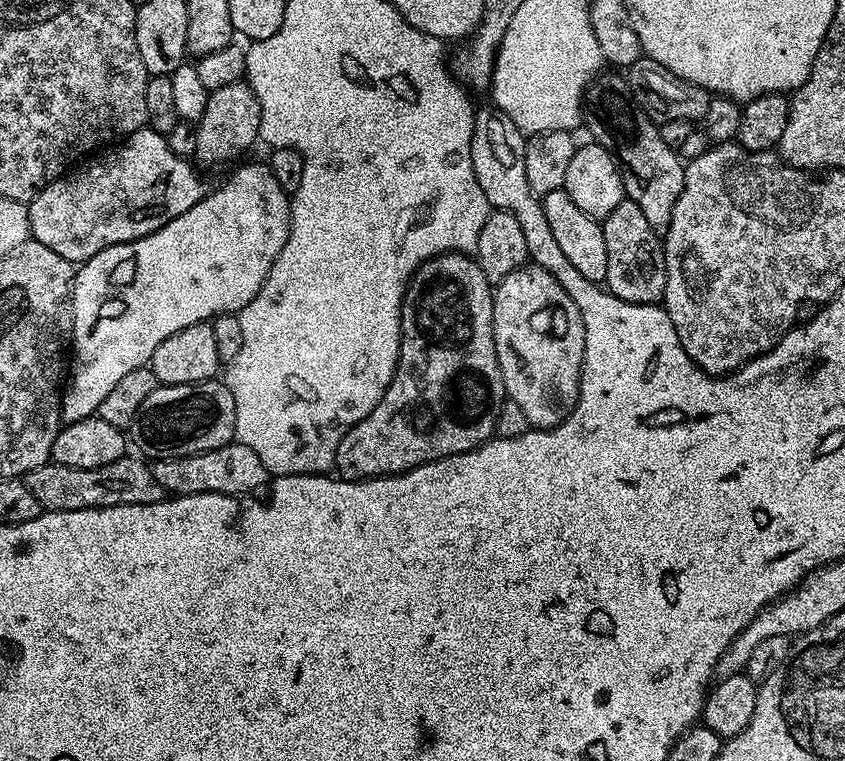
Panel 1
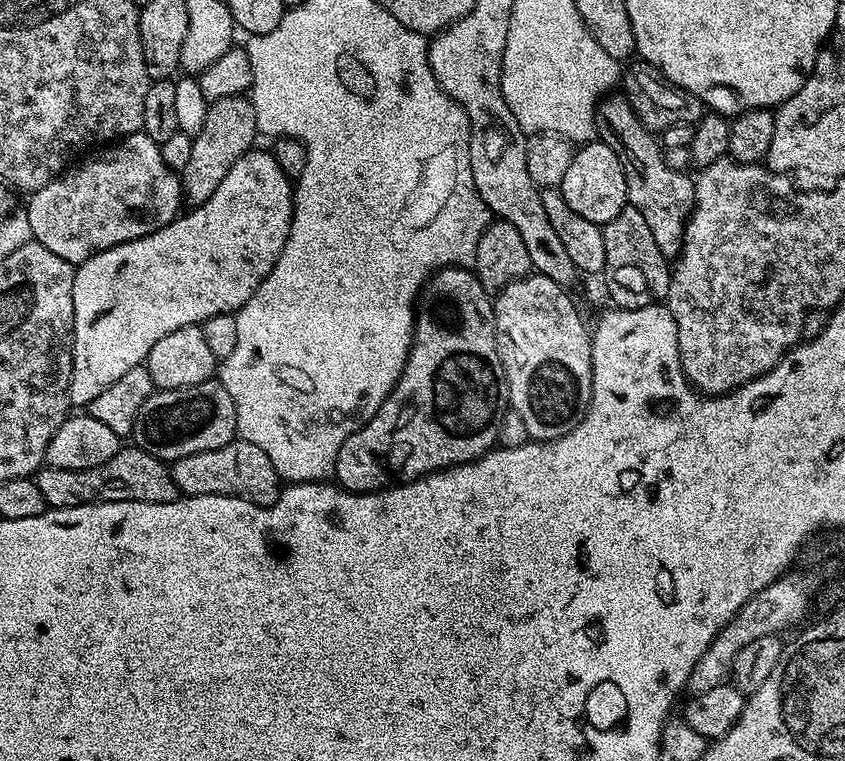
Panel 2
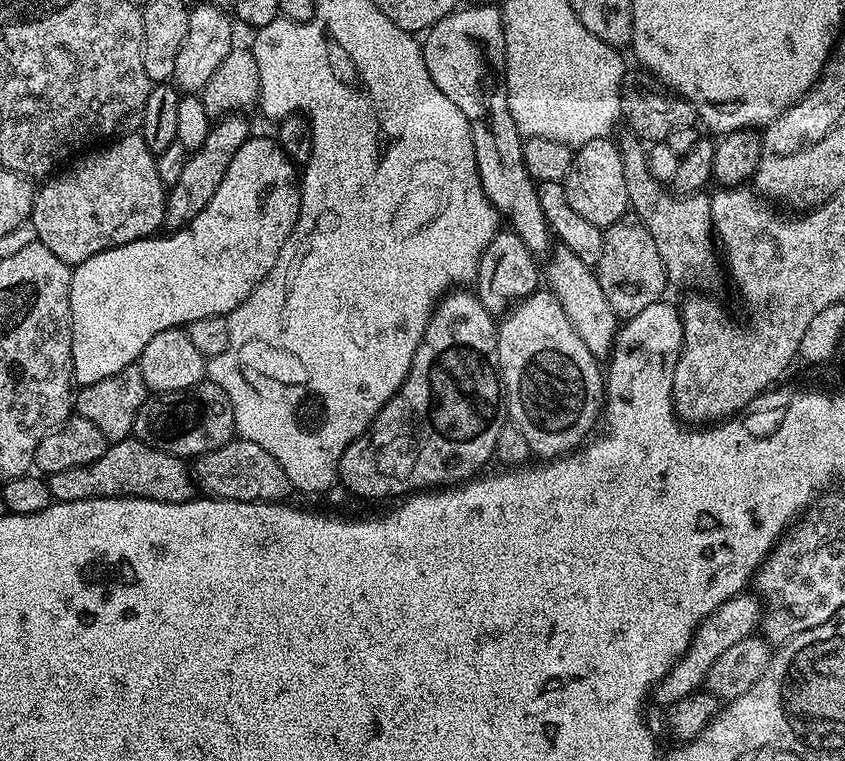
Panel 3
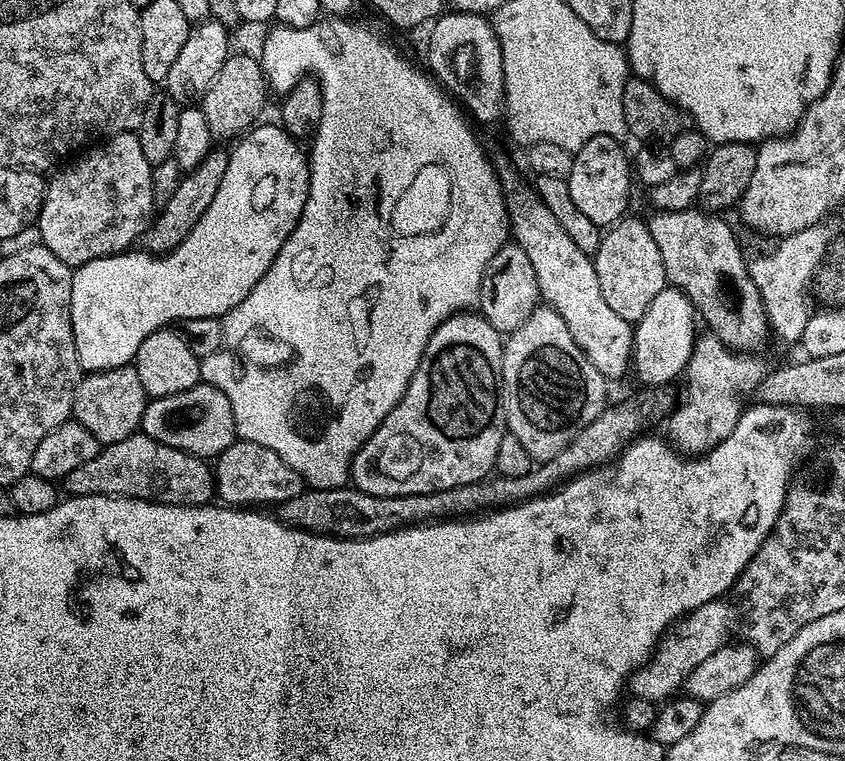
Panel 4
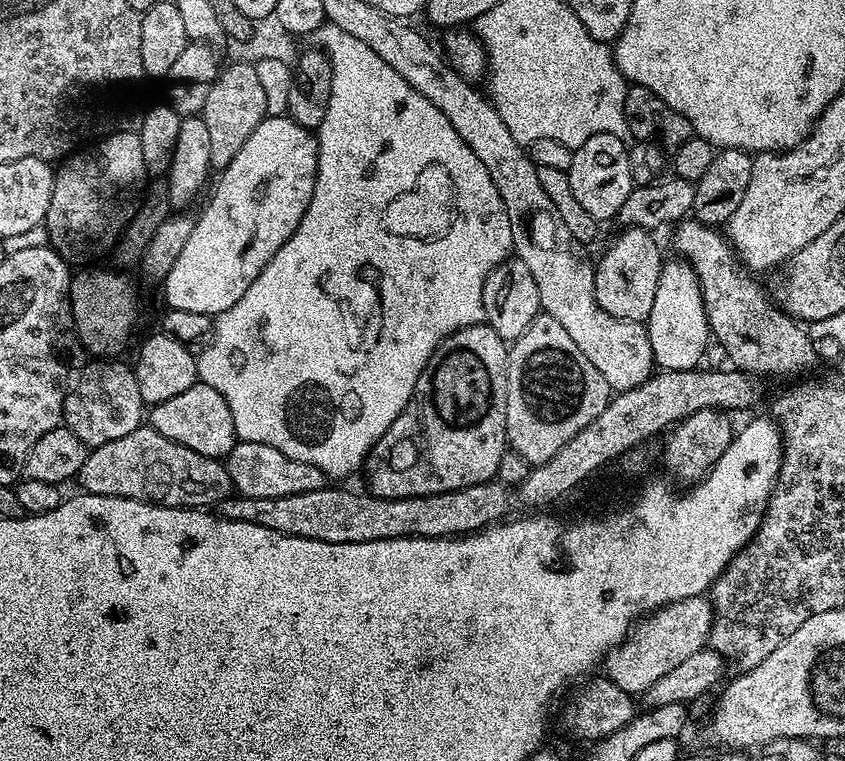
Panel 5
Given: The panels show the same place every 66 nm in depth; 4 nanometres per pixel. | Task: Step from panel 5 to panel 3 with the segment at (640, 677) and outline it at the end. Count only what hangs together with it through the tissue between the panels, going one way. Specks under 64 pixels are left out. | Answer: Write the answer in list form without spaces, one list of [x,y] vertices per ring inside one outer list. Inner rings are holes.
[[[741,594],[733,600],[727,600],[716,608],[700,624],[700,628],[692,636],[688,652],[670,669],[668,675],[656,685],[654,700],[661,706],[667,706],[686,698],[686,694],[697,691],[707,681],[708,672],[734,646],[734,642],[742,642],[742,638],[753,635],[762,624],[762,604],[755,595]]]

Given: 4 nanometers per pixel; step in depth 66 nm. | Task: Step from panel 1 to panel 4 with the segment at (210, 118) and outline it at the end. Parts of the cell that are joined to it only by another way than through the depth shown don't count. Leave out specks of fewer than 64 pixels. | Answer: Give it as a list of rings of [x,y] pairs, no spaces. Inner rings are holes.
[[[213,147],[212,151],[206,154],[206,158],[198,162],[198,166],[187,169],[181,175],[174,194],[170,194],[170,202],[159,205],[148,231],[142,237],[143,247],[147,251],[153,254],[173,252],[184,241],[186,234],[190,234],[190,230],[198,226],[198,218],[202,218],[210,202],[214,202],[214,194],[218,194],[218,186],[222,186],[222,177],[226,174],[229,153],[220,148],[223,147]]]

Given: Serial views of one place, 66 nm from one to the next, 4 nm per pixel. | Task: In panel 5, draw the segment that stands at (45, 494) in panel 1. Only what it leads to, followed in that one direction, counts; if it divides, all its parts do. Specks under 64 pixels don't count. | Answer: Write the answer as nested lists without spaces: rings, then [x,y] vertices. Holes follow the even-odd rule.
[[[141,426],[130,430],[123,438],[114,438],[114,442],[106,442],[102,446],[91,449],[82,462],[82,470],[78,477],[83,491],[90,496],[121,496],[131,500],[141,500],[147,504],[160,504],[164,508],[198,508],[207,509],[215,505],[217,500],[225,500],[233,495],[230,474],[217,457],[203,456],[198,450],[190,450],[190,446],[182,446],[178,442],[170,442],[170,438],[162,438],[158,430],[151,426]]]

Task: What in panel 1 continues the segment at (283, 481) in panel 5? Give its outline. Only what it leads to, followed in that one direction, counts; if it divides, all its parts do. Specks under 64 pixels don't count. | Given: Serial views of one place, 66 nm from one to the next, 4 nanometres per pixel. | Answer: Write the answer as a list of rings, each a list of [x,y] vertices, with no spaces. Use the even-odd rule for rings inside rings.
[[[239,442],[189,456],[152,460],[151,465],[152,473],[158,478],[160,485],[164,487],[165,493],[177,496],[217,492],[227,496],[247,497],[249,494],[259,493],[256,491],[264,483],[265,487],[270,480],[270,474],[266,470],[266,466],[262,466],[258,454],[254,454],[254,450],[250,450],[250,446]]]

